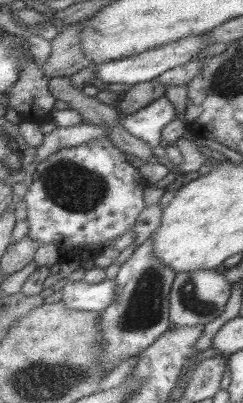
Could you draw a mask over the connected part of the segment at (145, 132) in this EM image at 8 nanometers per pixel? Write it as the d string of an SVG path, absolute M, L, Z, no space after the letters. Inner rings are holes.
M160 95L158 99L152 99L146 107L142 107L134 113L120 115L120 126L128 130L138 140L144 141L153 149L160 141L160 131L166 123L176 119L176 108L166 97Z

